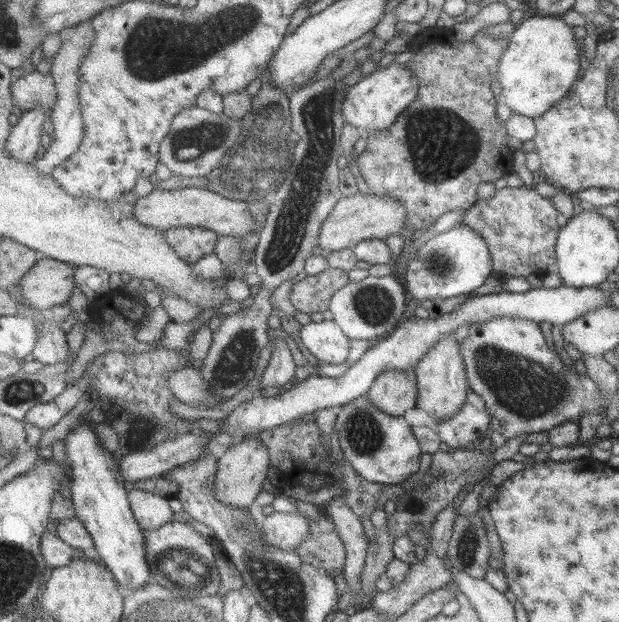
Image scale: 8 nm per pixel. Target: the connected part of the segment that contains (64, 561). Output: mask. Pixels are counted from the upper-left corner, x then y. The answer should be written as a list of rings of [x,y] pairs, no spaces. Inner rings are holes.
[[[48,530],[43,535],[43,542],[41,542],[41,551],[45,556],[47,565],[52,568],[61,568],[67,566],[73,558],[93,558],[95,562],[103,564],[103,560],[99,559],[99,556],[94,552],[88,553],[83,550],[74,548],[67,544],[67,542],[61,540],[52,530]]]

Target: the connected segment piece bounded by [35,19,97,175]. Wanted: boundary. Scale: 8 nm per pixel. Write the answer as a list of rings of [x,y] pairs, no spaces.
[[[89,19],[73,25],[72,27],[64,28],[60,32],[60,35],[63,44],[61,50],[53,57],[54,60],[49,71],[49,74],[53,75],[53,79],[55,79],[55,84],[57,84],[57,104],[55,104],[55,108],[52,110],[52,120],[53,123],[55,123],[55,133],[52,137],[53,140],[50,147],[46,150],[43,156],[35,162],[35,166],[39,167],[41,172],[48,175],[53,174],[53,169],[58,164],[69,162],[83,143],[85,137],[85,122],[81,106],[81,98],[79,96],[79,91],[81,91],[81,65],[83,65],[83,61],[85,61],[88,52],[93,46],[94,40],[97,38],[97,31],[93,19]]]

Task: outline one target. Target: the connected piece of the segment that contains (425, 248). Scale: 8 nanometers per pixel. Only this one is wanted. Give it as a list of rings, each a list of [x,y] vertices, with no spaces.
[[[457,224],[409,251],[409,264],[405,266],[405,288],[410,296],[419,301],[459,295],[468,297],[492,271],[492,260],[485,239],[470,226]]]

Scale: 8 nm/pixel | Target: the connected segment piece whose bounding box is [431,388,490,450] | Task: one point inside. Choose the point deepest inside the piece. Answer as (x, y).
(471, 422)

